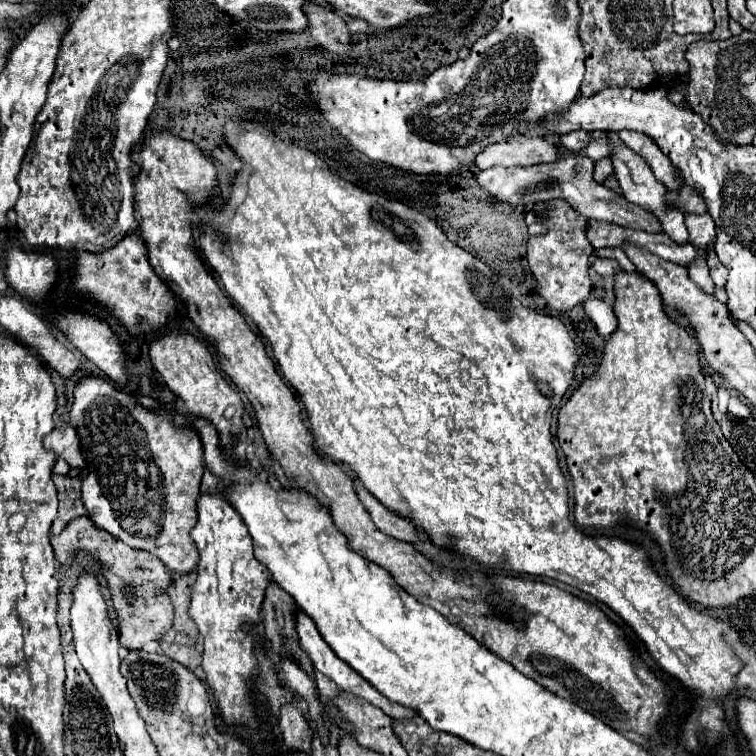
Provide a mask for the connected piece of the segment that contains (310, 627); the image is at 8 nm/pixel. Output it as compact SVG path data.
M299 611L297 613L297 635L299 635L299 641L301 641L301 647L307 651L307 655L311 657L311 661L313 661L313 665L315 665L315 669L317 671L321 671L323 675L327 675L329 679L333 679L343 691L347 691L347 693L351 693L351 695L357 695L357 697L363 697L365 701L369 701L369 703L373 703L375 707L379 707L381 711L385 711L389 717L393 717L393 719L413 719L417 713L413 711L413 709L405 709L405 707L401 707L401 705L397 705L397 703L391 703L391 701L387 701L387 697L385 695L381 695L369 681L365 681L353 667L349 667L345 661L341 661L333 651L331 651L331 647L325 643L325 639L319 635L319 631L317 631L317 627L315 627L315 623L303 613L303 611Z

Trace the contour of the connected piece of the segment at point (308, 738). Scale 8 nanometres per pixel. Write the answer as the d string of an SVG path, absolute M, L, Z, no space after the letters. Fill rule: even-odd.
M289 703L281 709L279 725L281 725L281 733L283 733L283 741L285 741L287 749L311 755L313 731L309 729L303 713L297 707L293 707L293 703Z

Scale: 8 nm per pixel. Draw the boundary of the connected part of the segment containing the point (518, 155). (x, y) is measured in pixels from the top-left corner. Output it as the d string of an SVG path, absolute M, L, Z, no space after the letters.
M515 135L511 139L493 143L485 147L475 159L479 169L489 169L495 165L515 167L515 165L539 165L555 163L559 159L559 147L541 137Z

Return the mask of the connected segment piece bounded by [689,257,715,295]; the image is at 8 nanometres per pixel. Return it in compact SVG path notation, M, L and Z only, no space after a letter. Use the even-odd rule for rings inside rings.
M699 257L691 267L689 267L689 279L693 279L693 283L697 283L707 295L715 295L715 285L709 277L709 269L705 265L705 259Z

